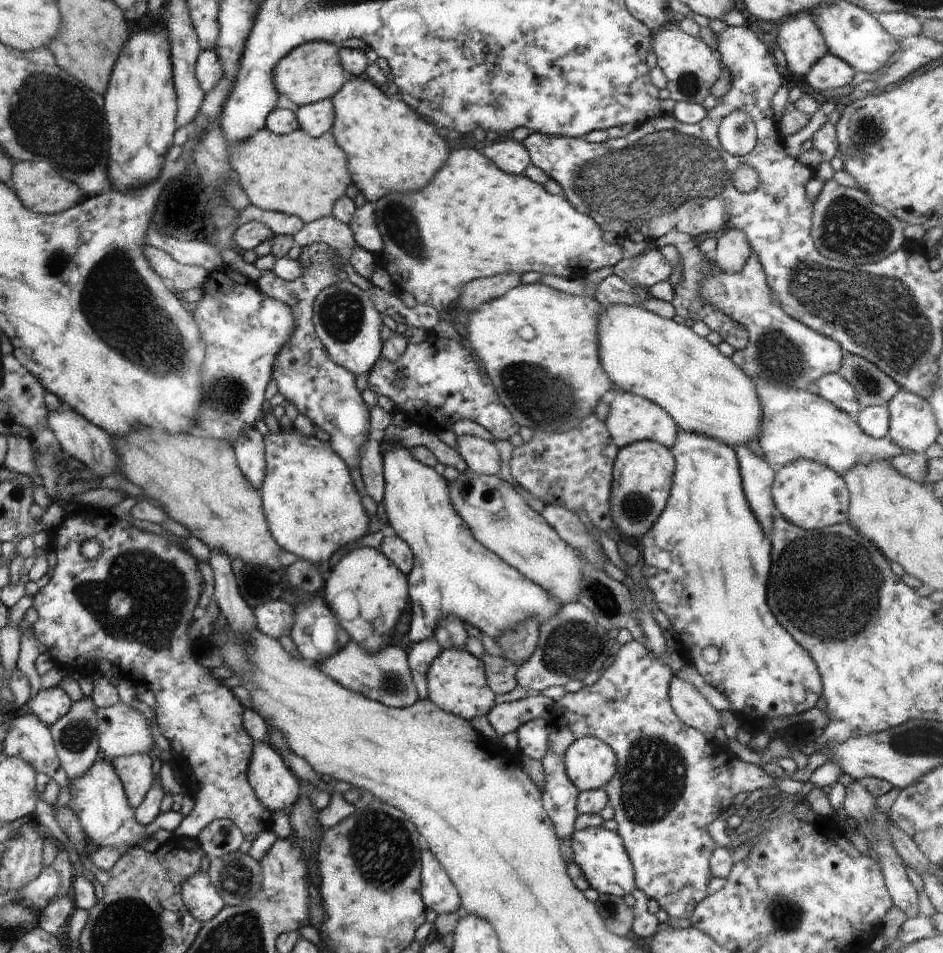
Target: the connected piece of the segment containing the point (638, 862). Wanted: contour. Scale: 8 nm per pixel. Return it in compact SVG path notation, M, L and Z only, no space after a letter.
M636 640L616 647L612 665L602 672L594 684L580 688L578 692L567 692L554 703L554 708L564 714L566 726L576 739L594 736L605 742L617 756L617 773L604 786L608 805L614 809L614 820L618 824L618 836L624 842L626 854L633 866L636 888L642 890L649 899L656 900L660 908L666 910L669 918L690 918L694 908L704 900L707 887L712 880L709 858L718 846L710 834L708 826L731 805L740 792L754 792L758 788L782 790L788 797L800 792L803 784L792 779L777 779L768 775L762 767L728 759L726 749L708 741L700 732L686 726L670 706L669 685L675 675L669 663L656 658L645 646Z

